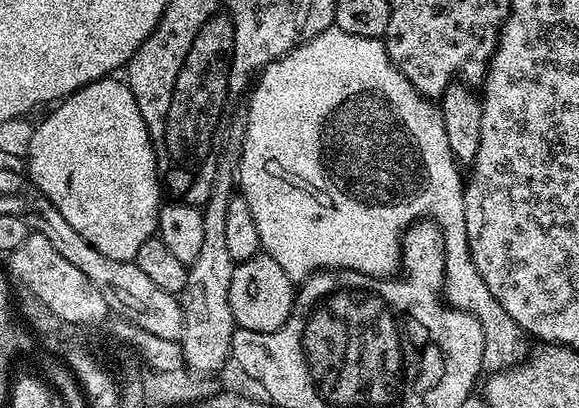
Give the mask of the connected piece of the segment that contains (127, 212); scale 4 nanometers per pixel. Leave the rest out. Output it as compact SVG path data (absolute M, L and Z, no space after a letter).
M105 78L90 82L78 91L65 96L51 109L53 112L33 130L32 137L28 140L26 172L32 183L38 186L38 190L42 190L42 194L46 194L46 198L50 198L50 202L54 202L54 206L58 206L58 214L62 214L62 218L66 218L66 222L70 222L70 226L74 226L74 230L78 230L78 234L82 234L82 238L86 238L86 242L90 242L90 246L94 246L94 250L98 250L98 254L106 254L106 258L115 260L135 261L138 246L142 246L142 242L146 242L151 236L157 235L162 207L162 199L160 200L162 181L160 171L156 168L156 151L152 149L152 139L146 130L142 110L138 110L138 102L134 102L134 94L129 90L127 83L123 79L116 79L120 78Z

